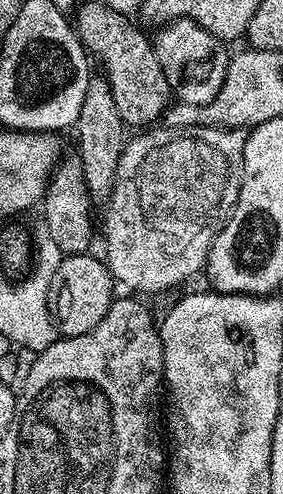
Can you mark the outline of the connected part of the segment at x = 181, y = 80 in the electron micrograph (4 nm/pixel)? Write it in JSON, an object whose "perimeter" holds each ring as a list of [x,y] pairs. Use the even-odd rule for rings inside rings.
{"perimeter":[[[173,19],[158,28],[159,36],[154,36],[153,46],[157,61],[161,61],[161,73],[169,81],[172,96],[178,102],[189,105],[205,105],[217,97],[225,81],[229,62],[228,44],[213,33],[209,33],[192,19]]]}

